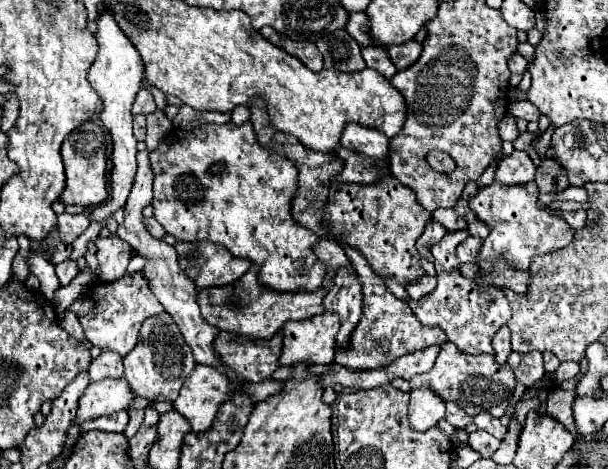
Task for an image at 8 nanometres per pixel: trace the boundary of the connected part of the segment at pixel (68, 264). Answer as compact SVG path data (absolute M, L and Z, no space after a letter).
M66 260L66 262L62 262L62 264L56 264L56 276L58 276L58 280L60 280L62 286L66 286L76 274L78 274L76 262Z

